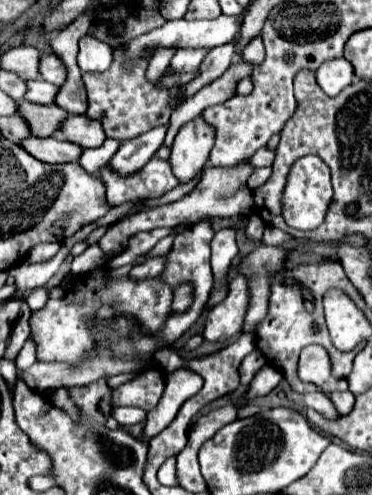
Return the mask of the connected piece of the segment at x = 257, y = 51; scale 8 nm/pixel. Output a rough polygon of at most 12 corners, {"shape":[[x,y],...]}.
{"shape":[[260,35],[248,41],[242,57],[252,65],[262,63],[264,45]]}

